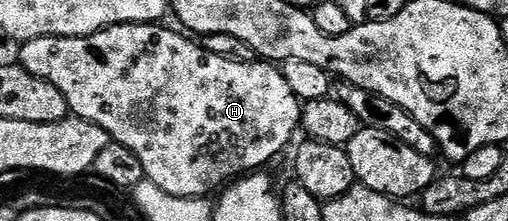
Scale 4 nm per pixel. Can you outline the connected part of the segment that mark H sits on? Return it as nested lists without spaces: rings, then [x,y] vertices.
[[[119,23],[116,27],[106,27],[103,31],[82,37],[58,37],[57,35],[38,37],[19,48],[18,63],[34,77],[42,77],[42,81],[50,81],[50,85],[54,85],[54,89],[58,89],[58,93],[62,93],[62,97],[66,97],[69,112],[75,118],[85,119],[106,129],[111,142],[126,145],[126,149],[134,149],[134,153],[138,153],[138,161],[142,161],[144,178],[147,182],[158,185],[158,189],[162,189],[174,197],[186,197],[187,199],[208,197],[211,196],[210,193],[215,187],[223,188],[225,184],[237,177],[259,172],[268,167],[267,163],[291,141],[292,134],[298,131],[302,100],[296,96],[294,89],[290,89],[283,70],[275,62],[227,59],[225,55],[210,53],[207,46],[200,44],[199,47],[196,44],[199,42],[195,38],[189,37],[179,30],[171,31],[170,28],[164,26],[160,23]]]

